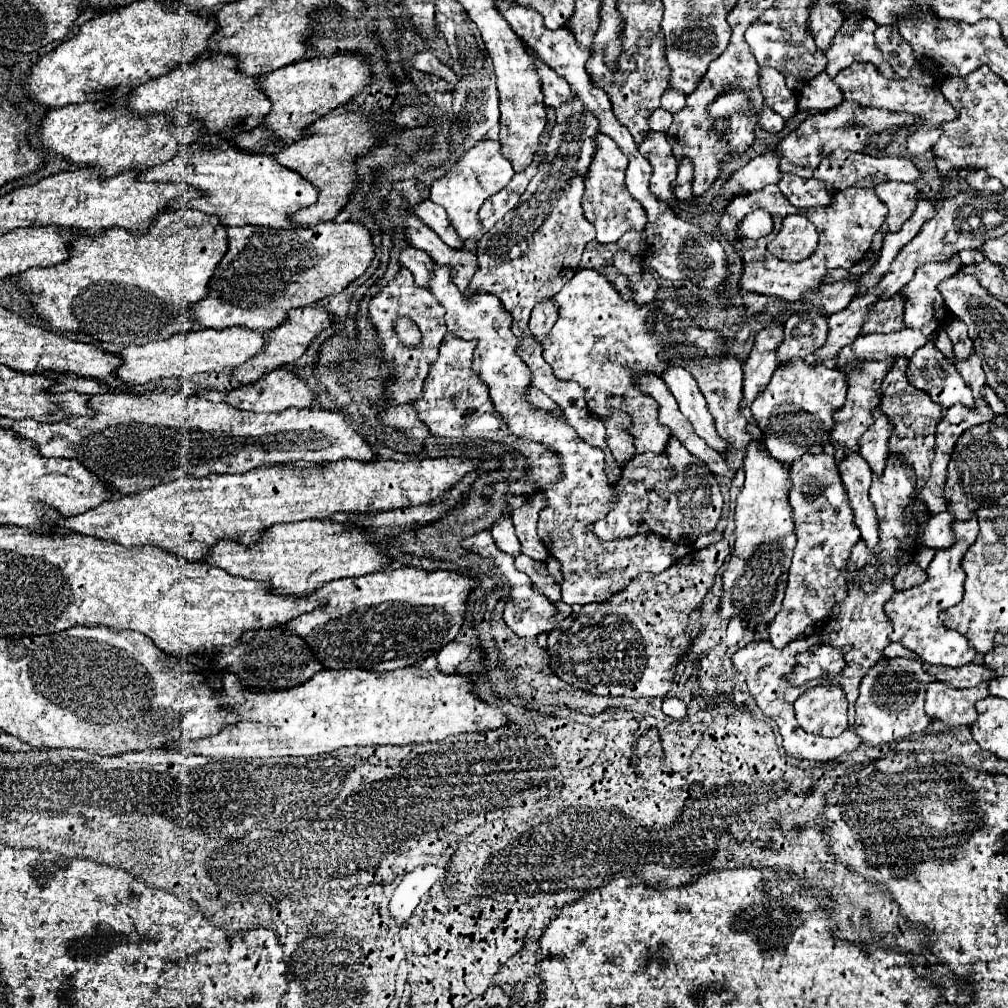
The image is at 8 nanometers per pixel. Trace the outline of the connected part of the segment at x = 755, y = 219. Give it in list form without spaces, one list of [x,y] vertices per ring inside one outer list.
[[[757,209],[751,215],[747,215],[739,227],[739,237],[747,239],[761,239],[767,237],[773,231],[773,219],[767,211]]]

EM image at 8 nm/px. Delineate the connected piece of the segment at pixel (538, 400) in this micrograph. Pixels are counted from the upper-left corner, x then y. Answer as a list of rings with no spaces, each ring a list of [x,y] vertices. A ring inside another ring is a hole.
[[[531,387],[529,389],[529,401],[533,403],[533,405],[539,405],[539,407],[543,407],[543,409],[547,409],[549,413],[553,413],[553,415],[557,415],[557,417],[563,417],[563,413],[561,413],[561,409],[545,395],[545,393],[541,393],[539,389],[535,389],[535,387]]]

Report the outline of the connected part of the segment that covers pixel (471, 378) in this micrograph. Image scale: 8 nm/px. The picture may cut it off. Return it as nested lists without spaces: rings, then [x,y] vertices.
[[[448,332],[443,338],[439,359],[431,365],[429,387],[423,397],[415,401],[417,417],[439,437],[479,437],[493,439],[499,429],[505,427],[503,417],[495,411],[489,387],[473,371],[475,341],[466,341]]]

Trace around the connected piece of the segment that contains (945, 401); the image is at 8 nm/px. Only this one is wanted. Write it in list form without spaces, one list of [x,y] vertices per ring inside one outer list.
[[[927,343],[925,347],[915,351],[915,355],[909,359],[909,365],[907,365],[907,377],[913,387],[925,391],[931,397],[931,401],[941,405],[943,409],[949,409],[955,403],[961,403],[961,405],[973,407],[973,409],[977,407],[977,401],[975,401],[969,385],[965,385],[965,381],[959,377],[959,371],[955,369],[955,365],[933,343]]]

